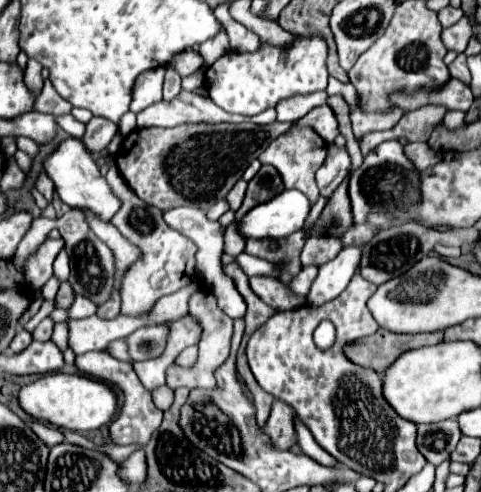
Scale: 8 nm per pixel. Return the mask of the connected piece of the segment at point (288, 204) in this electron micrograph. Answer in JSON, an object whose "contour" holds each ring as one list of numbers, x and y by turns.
{"contour":[[288,189,248,211,238,223,238,229,244,237,282,239,298,229,304,229,310,211,310,199,298,189]]}

